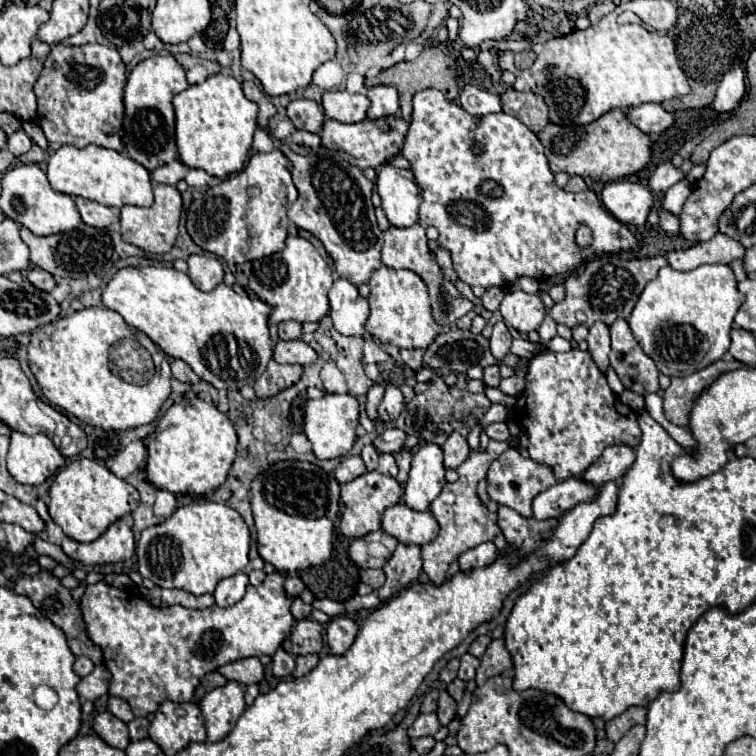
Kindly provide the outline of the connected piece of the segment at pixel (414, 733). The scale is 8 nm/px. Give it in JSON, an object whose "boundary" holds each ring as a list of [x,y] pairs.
{"boundary":[[[431,712],[431,714],[419,714],[417,720],[413,722],[413,726],[407,730],[409,738],[423,738],[423,736],[433,736],[437,730],[439,730],[439,720],[437,720],[437,714]]]}

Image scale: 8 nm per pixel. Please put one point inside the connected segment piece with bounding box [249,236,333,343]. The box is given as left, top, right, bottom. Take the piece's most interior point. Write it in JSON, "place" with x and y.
{"place":[295,281]}

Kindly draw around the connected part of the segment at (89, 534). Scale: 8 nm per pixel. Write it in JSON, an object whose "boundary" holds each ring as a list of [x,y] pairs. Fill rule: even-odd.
{"boundary":[[[77,458],[61,468],[49,488],[49,514],[61,530],[77,542],[93,542],[109,524],[129,514],[139,504],[139,492],[125,480],[117,478],[107,466],[89,458]]]}

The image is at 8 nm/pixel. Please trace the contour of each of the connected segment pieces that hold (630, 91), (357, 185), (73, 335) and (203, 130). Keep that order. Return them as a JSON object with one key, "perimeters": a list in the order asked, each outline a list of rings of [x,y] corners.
{"perimeters":[[[[617,14],[603,16],[587,30],[533,44],[537,60],[527,70],[515,68],[511,50],[499,56],[499,66],[515,74],[515,90],[539,94],[549,106],[549,122],[561,126],[585,126],[611,108],[635,108],[643,102],[663,102],[687,94],[691,88],[679,66],[673,40],[651,34],[637,24],[621,26]]],[[[289,146],[281,150],[293,164],[293,182],[299,190],[299,198],[287,212],[289,220],[323,242],[341,278],[347,278],[355,286],[367,282],[369,274],[381,266],[383,248],[383,232],[377,226],[371,202],[373,182],[329,148],[321,146],[309,156],[299,156]]],[[[83,308],[71,316],[37,328],[31,334],[27,344],[29,368],[49,402],[89,426],[103,430],[129,430],[151,424],[171,392],[171,368],[167,356],[161,356],[159,348],[151,348],[149,344],[149,354],[157,368],[157,372],[153,372],[153,380],[145,380],[145,384],[125,384],[125,380],[113,376],[107,360],[109,348],[115,340],[125,336],[133,336],[133,330],[117,312],[109,308]]],[[[223,74],[209,76],[205,82],[179,92],[173,106],[177,118],[175,140],[185,166],[201,168],[217,178],[225,178],[243,168],[257,128],[257,104],[245,98],[235,78]]]]}

